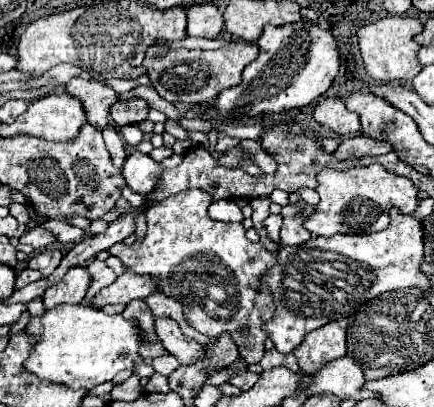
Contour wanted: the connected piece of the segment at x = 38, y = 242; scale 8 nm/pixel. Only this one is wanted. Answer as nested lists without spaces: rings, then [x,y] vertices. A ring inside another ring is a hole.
[[[36,226],[34,230],[26,232],[22,238],[20,238],[20,244],[28,244],[32,246],[34,250],[44,250],[48,244],[56,242],[56,238],[44,228],[44,226]]]

